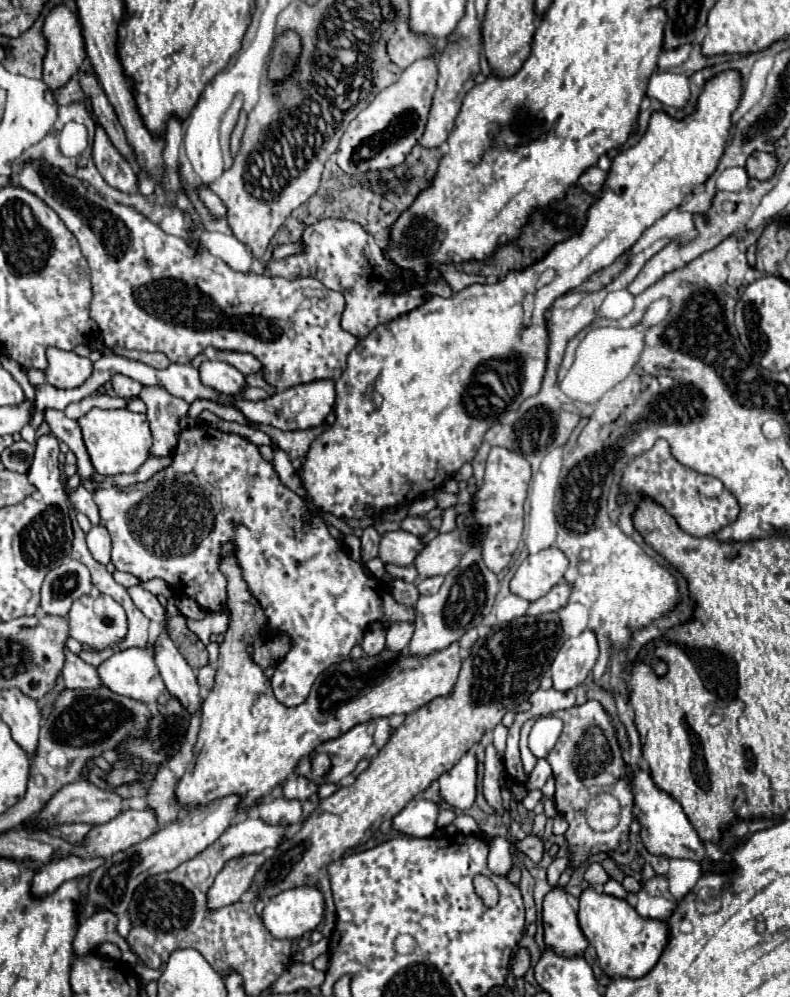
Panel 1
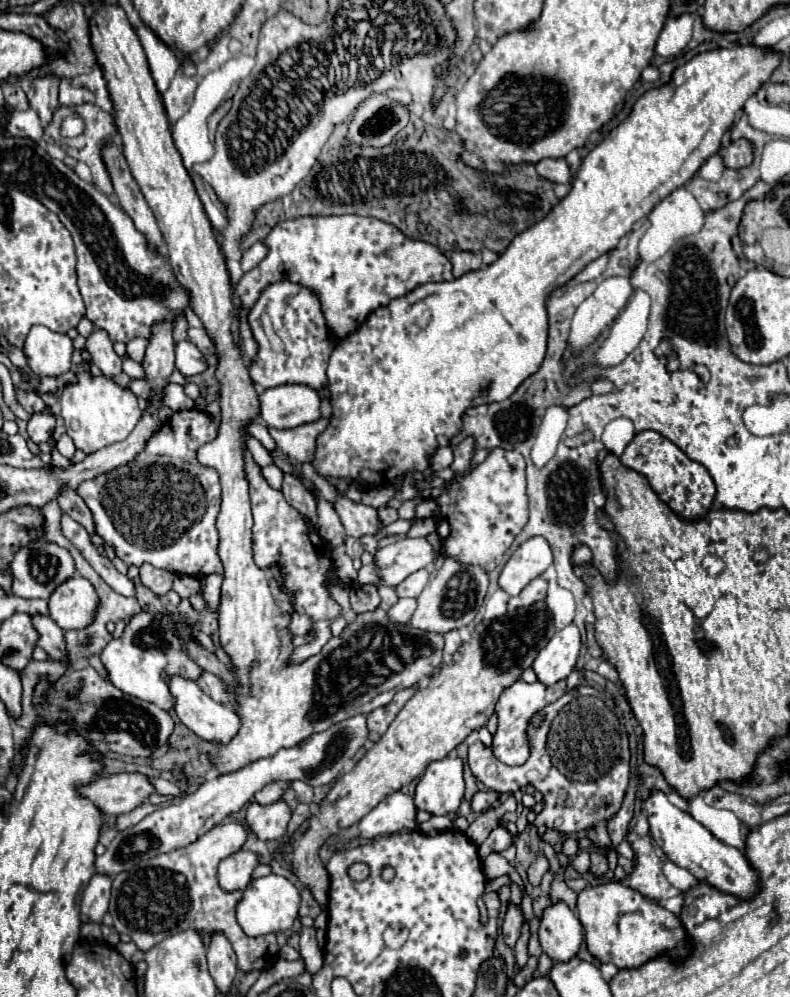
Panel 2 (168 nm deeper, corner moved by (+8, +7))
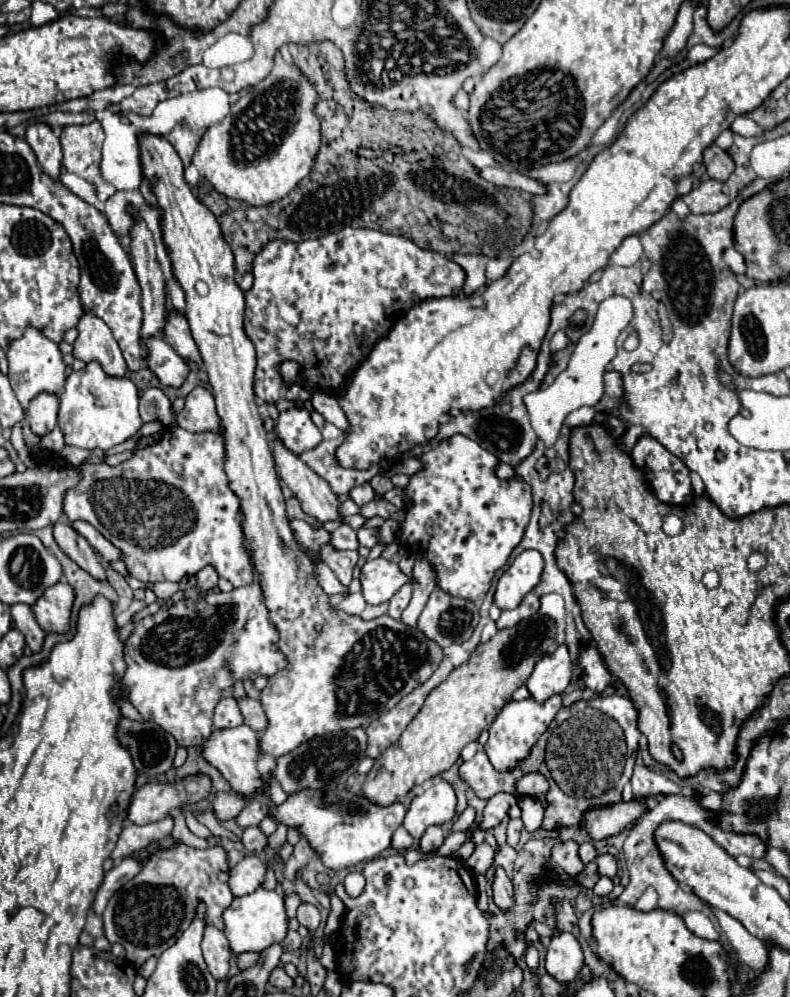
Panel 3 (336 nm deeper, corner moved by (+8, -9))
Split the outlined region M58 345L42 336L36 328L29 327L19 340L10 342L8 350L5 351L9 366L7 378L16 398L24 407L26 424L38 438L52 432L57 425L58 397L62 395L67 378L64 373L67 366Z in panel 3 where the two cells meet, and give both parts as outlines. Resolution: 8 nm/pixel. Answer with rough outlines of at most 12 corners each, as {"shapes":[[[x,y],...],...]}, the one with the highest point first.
{"shapes":[[[26,328],[5,351],[7,378],[24,407],[62,395],[58,345]],[[58,397],[28,405],[26,424],[38,438],[56,428]]]}

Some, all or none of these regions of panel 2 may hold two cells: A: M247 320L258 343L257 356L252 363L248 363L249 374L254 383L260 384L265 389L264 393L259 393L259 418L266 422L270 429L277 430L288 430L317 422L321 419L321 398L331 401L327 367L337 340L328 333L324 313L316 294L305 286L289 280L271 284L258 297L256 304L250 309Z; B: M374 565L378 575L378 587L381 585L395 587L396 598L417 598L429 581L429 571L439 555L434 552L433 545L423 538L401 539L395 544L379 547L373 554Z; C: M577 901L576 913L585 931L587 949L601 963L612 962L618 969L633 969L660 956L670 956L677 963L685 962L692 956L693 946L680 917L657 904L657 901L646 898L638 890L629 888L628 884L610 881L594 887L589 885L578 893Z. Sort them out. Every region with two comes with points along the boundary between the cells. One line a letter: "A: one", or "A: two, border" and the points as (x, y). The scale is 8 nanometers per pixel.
A: two, border (265, 389), (283, 383), (303, 383), (309, 385), (321, 397)
B: two, border (429, 568), (421, 567), (417, 569), (395, 587)
C: one

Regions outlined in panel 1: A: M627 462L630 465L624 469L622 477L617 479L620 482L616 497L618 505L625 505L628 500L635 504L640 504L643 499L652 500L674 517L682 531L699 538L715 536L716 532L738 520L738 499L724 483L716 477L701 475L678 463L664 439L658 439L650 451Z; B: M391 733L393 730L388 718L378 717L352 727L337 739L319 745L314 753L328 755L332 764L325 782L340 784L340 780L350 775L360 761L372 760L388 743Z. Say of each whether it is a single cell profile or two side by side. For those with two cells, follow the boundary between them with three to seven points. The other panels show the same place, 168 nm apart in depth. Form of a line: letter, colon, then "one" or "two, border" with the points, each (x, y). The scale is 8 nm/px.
A: one
B: one

